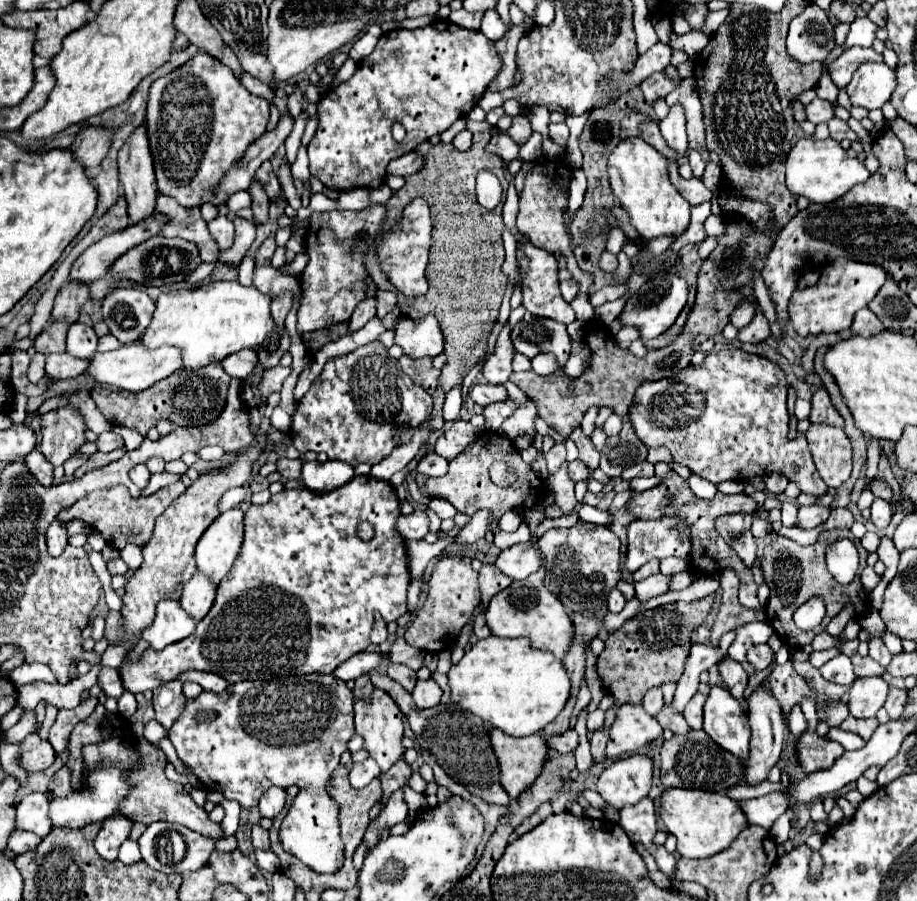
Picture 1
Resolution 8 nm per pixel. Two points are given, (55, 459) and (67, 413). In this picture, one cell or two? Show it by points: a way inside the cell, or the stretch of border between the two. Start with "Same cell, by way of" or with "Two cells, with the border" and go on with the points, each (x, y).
Same cell, by way of (58, 435)

